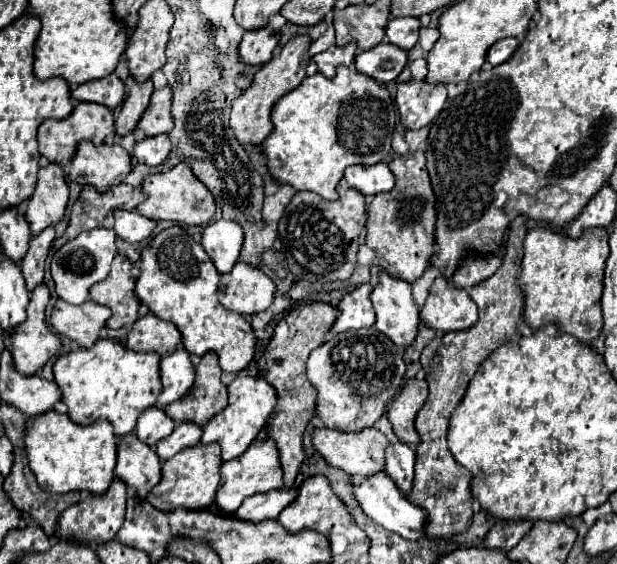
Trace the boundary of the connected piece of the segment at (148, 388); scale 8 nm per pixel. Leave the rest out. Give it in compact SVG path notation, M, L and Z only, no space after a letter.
M106 338L98 340L92 348L78 348L66 356L60 356L54 364L54 378L58 388L62 390L62 400L68 406L68 416L76 424L86 426L98 418L106 418L112 422L116 436L126 436L136 426L138 440L154 448L176 428L176 422L168 418L164 410L154 406L156 398L160 396L158 364L158 354L134 352L128 350L126 344Z

